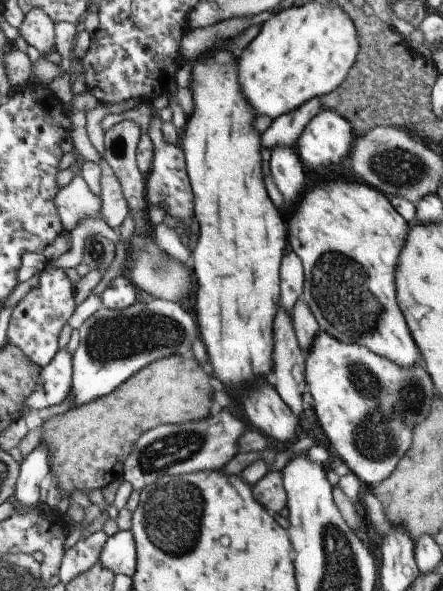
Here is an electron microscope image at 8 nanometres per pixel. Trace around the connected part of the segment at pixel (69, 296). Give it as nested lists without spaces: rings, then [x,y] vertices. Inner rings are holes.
[[[43,268],[31,290],[12,308],[6,328],[6,340],[13,343],[38,367],[49,364],[57,350],[59,332],[75,308],[72,284],[63,268]]]

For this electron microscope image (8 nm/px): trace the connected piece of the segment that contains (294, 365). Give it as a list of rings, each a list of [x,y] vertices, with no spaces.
[[[277,302],[275,316],[275,366],[273,366],[273,388],[291,410],[295,420],[303,414],[301,396],[306,392],[304,381],[304,355],[295,338],[290,314]]]

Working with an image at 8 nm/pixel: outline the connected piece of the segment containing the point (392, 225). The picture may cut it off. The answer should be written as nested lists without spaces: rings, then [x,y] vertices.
[[[335,178],[328,183],[320,182],[314,184],[309,187],[309,192],[307,192],[307,190],[304,190],[304,192],[305,196],[301,198],[299,206],[295,208],[295,214],[289,218],[289,224],[287,224],[287,242],[289,242],[289,248],[287,249],[293,251],[301,262],[303,284],[300,297],[315,317],[318,328],[322,331],[326,331],[327,334],[335,338],[335,340],[340,340],[344,343],[355,342],[355,344],[359,344],[359,346],[365,346],[367,350],[375,352],[377,356],[387,358],[389,362],[393,362],[393,364],[397,364],[397,366],[401,366],[401,368],[411,368],[411,366],[421,364],[421,356],[417,345],[413,342],[409,328],[407,328],[407,324],[405,324],[405,320],[403,320],[403,314],[401,314],[401,310],[399,310],[397,302],[395,302],[395,280],[393,280],[393,278],[395,278],[393,272],[395,272],[397,256],[399,256],[399,252],[401,252],[403,248],[403,240],[405,240],[405,236],[407,236],[407,230],[409,230],[407,226],[409,223],[403,220],[403,218],[393,210],[393,207],[386,199],[386,195],[371,188],[371,186],[367,186],[365,183],[359,184],[349,181],[346,178]]]

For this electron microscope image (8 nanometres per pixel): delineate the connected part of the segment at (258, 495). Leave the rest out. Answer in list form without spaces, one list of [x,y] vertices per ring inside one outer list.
[[[267,470],[260,480],[251,485],[251,496],[265,510],[279,512],[287,504],[281,472]]]

